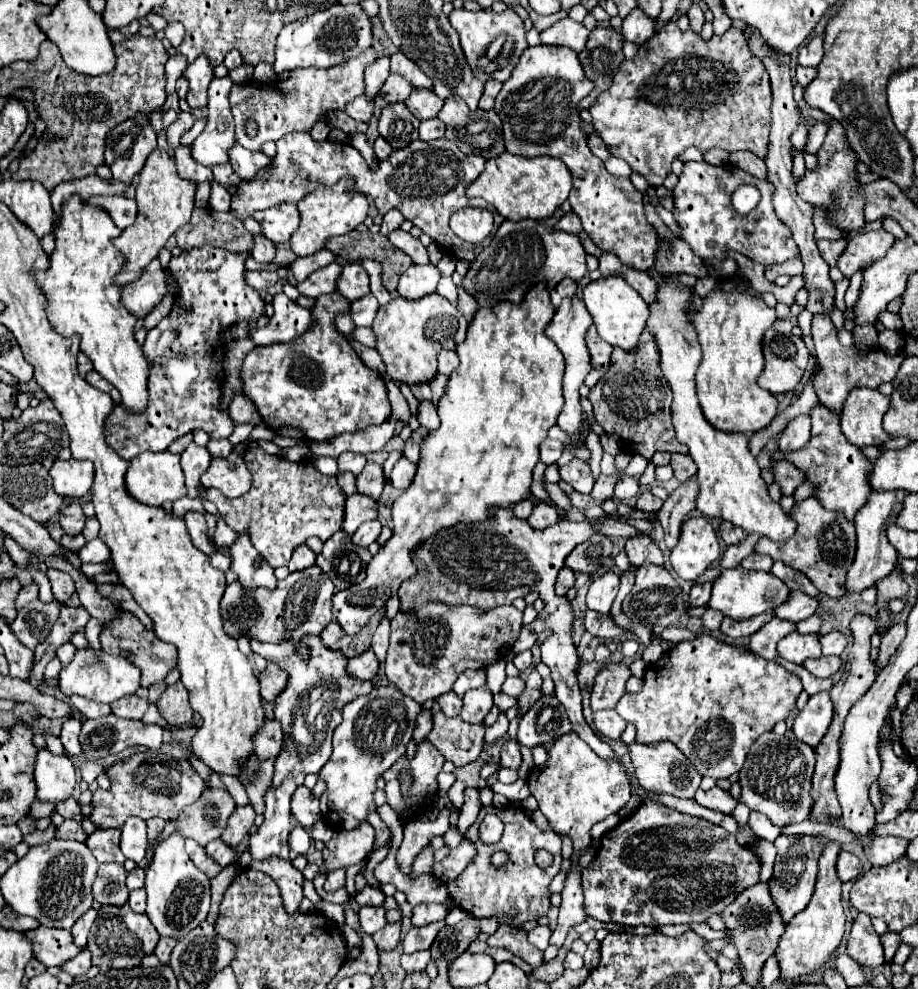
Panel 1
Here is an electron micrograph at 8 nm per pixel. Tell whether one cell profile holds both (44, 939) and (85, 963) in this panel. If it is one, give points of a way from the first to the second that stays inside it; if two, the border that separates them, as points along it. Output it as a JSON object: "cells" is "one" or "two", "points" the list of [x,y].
{"cells":"two","points":[[61,967],[71,958],[75,958],[82,949]]}

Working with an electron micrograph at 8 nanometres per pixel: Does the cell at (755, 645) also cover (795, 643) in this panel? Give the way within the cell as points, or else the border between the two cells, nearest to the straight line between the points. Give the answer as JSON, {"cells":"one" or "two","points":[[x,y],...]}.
{"cells":"two","points":[[778,657],[777,644],[785,636],[787,636],[787,634],[796,631]]}

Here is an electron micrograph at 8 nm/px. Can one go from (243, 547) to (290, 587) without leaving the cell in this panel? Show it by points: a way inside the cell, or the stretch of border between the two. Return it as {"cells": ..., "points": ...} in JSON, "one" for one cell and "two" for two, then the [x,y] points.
{"cells":"two","points":[[239,581],[241,583],[241,586],[245,590],[256,590],[259,588],[274,590],[278,586],[278,581]]}

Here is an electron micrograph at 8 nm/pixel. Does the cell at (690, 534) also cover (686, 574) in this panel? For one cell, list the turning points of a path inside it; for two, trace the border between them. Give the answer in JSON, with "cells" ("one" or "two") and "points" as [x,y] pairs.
{"cells":"one","points":[[685,571]]}

